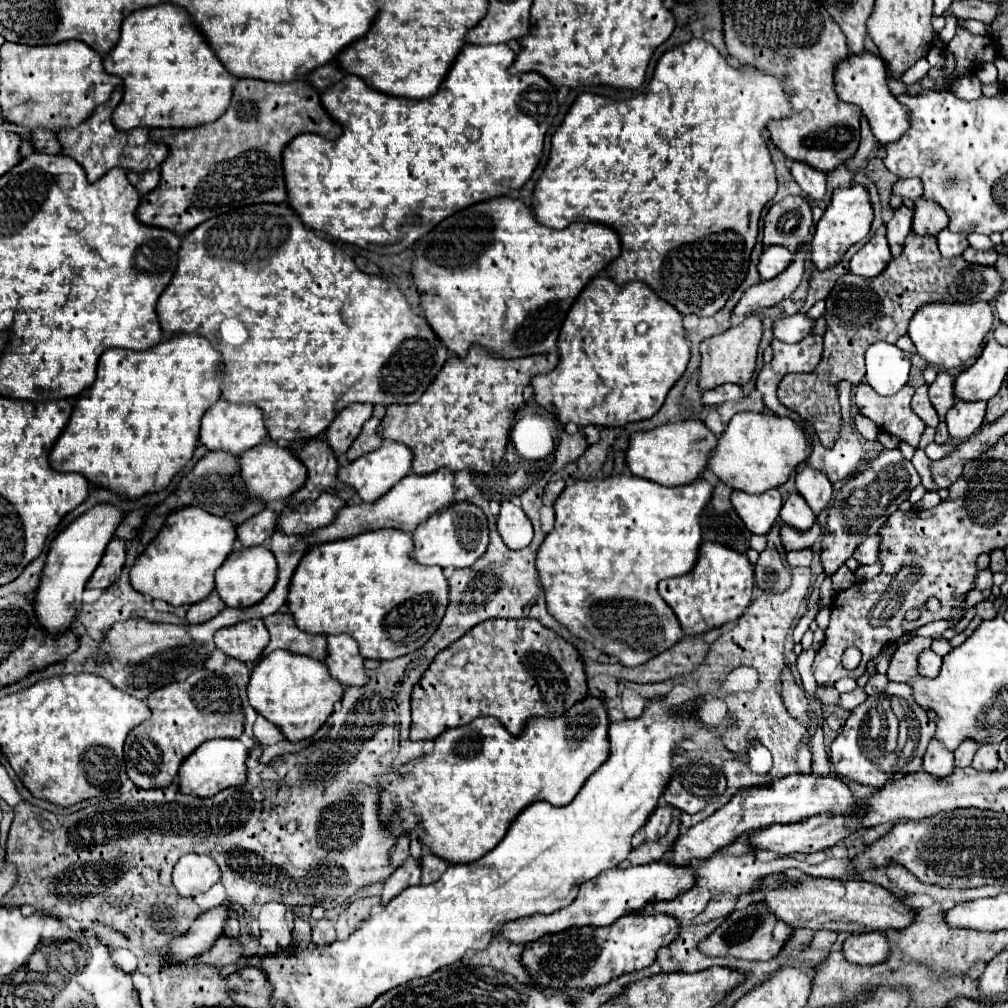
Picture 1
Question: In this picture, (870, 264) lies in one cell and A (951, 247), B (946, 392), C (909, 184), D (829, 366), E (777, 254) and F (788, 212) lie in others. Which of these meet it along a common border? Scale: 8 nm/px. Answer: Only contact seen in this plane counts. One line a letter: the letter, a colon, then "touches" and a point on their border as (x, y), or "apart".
A: apart
B: apart
C: apart
D: touches (874, 275)
E: apart
F: apart

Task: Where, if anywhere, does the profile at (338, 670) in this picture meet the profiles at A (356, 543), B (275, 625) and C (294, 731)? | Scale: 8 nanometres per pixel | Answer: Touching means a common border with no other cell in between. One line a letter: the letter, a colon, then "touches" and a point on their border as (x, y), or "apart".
A: touches (353, 639)
B: touches (326, 648)
C: touches (331, 676)

